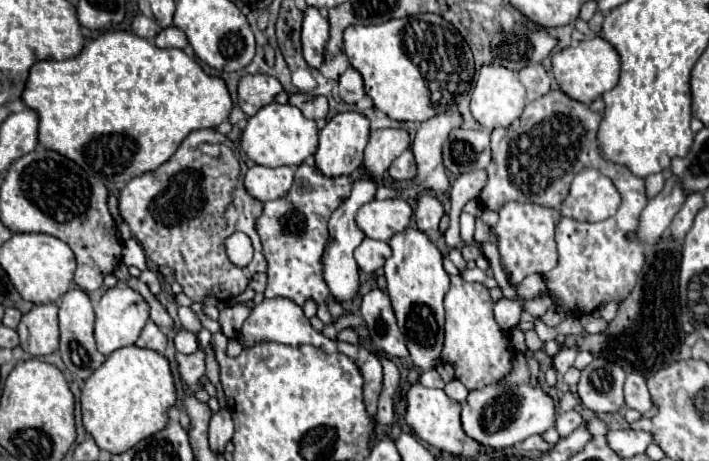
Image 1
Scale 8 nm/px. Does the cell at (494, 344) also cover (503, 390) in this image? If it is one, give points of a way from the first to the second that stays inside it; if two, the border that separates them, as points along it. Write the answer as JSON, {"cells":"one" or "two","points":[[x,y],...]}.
{"cells":"two","points":[[469,390],[481,389],[486,385],[497,383],[506,377],[512,368],[512,357],[514,357],[515,352]]}

